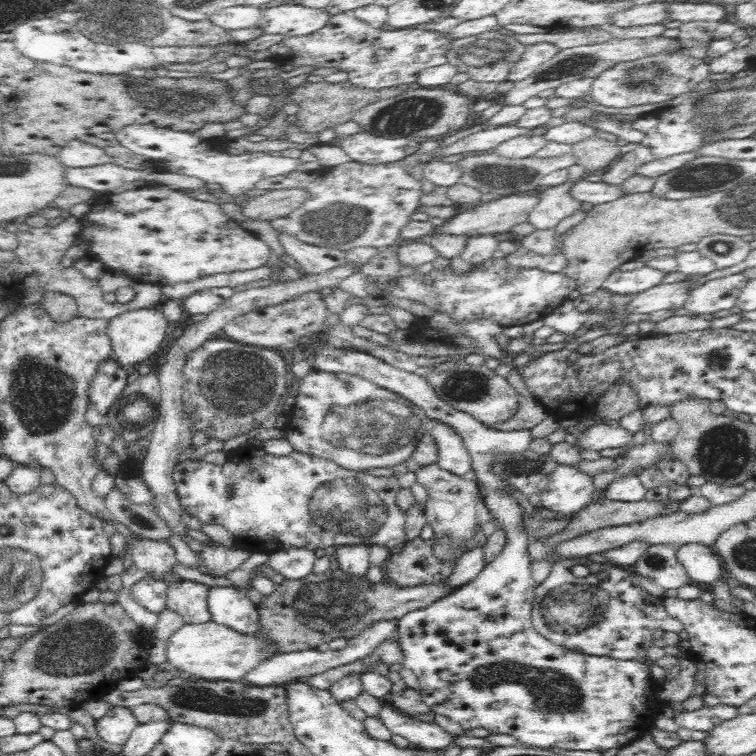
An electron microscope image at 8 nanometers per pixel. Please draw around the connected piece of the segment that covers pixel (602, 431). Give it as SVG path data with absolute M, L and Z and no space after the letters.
M602 423L587 428L578 435L575 447L579 450L594 450L600 452L604 448L618 448L624 446L632 440L625 428L613 427L610 424Z

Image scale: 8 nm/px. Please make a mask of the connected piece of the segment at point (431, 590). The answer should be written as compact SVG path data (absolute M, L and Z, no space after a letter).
M339 568L328 569L318 574L312 572L300 580L285 579L276 585L274 592L262 597L258 604L260 627L264 636L277 644L279 652L316 649L337 637L352 639L374 622L399 620L408 612L428 608L453 592L445 580L400 588L387 579L371 583L366 576L344 574Z

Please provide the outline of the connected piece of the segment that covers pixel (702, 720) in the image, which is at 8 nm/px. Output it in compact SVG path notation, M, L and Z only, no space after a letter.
M724 704L701 707L691 712L684 711L680 705L672 707L675 708L673 717L677 726L686 730L705 733L727 720L732 720L738 714L736 707Z

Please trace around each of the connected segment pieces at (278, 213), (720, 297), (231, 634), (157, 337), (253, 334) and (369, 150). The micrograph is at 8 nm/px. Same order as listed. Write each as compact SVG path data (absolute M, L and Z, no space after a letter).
M289 186L267 191L246 204L238 204L242 214L250 220L267 220L285 217L294 212L300 204L308 200L308 191L304 187Z
M742 272L710 280L689 292L683 307L694 314L728 313L747 281Z
M214 621L196 624L184 623L184 626L176 629L168 639L167 647L165 648L165 659L168 661L168 664L172 664L174 668L192 674L195 679L238 681L242 680L243 676L251 671L251 668L278 654L278 652L267 654L268 649L269 644L267 644L263 638L254 638L253 636L240 634L240 632L236 632L222 624L216 624Z
M141 308L132 309L111 318L105 330L111 340L113 357L117 358L121 365L133 369L160 348L164 338L168 336L168 328L172 326L166 321L160 308Z
M306 292L294 300L260 308L233 318L222 330L230 341L252 346L280 350L286 346L299 346L301 341L322 334L327 317L327 306L318 292Z
M366 132L352 136L337 135L337 141L330 145L342 146L352 161L371 165L410 160L419 150L419 140L399 136L386 138Z

